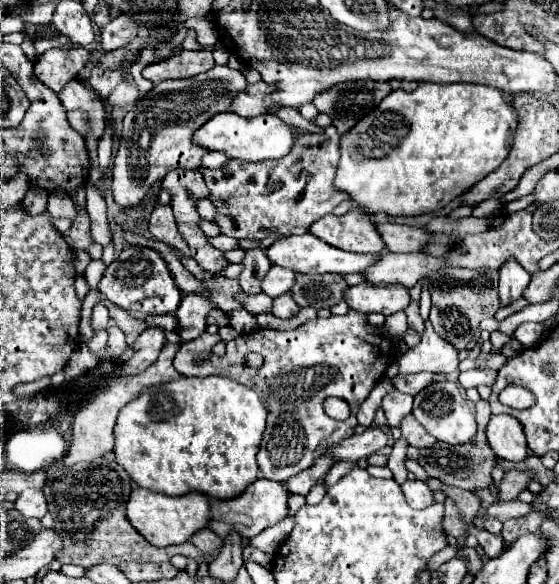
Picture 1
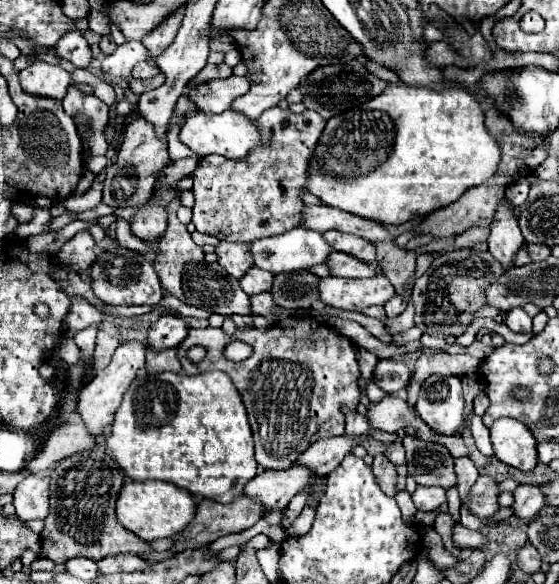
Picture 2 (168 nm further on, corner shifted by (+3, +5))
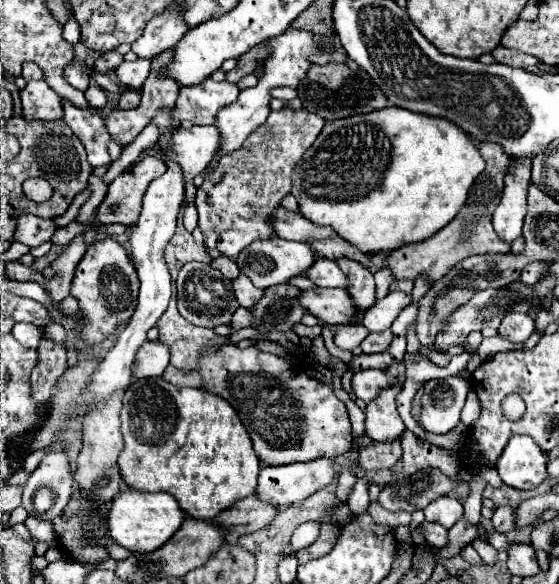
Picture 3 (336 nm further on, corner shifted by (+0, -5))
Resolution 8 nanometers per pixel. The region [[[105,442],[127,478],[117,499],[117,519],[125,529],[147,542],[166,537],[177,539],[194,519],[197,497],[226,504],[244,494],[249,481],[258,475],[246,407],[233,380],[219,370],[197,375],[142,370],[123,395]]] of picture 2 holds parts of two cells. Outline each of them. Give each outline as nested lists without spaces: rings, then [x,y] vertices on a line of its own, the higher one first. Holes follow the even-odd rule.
[[[145,369],[135,376],[115,412],[110,434],[105,439],[110,456],[136,482],[159,480],[173,483],[194,497],[226,504],[234,501],[257,473],[254,440],[248,413],[236,385],[225,372],[210,370],[197,375],[186,373],[149,373]]]
[[[127,479],[117,499],[116,516],[125,529],[135,533],[141,540],[152,542],[166,537],[177,539],[194,519],[196,500],[197,497],[173,483],[159,480],[136,482]]]

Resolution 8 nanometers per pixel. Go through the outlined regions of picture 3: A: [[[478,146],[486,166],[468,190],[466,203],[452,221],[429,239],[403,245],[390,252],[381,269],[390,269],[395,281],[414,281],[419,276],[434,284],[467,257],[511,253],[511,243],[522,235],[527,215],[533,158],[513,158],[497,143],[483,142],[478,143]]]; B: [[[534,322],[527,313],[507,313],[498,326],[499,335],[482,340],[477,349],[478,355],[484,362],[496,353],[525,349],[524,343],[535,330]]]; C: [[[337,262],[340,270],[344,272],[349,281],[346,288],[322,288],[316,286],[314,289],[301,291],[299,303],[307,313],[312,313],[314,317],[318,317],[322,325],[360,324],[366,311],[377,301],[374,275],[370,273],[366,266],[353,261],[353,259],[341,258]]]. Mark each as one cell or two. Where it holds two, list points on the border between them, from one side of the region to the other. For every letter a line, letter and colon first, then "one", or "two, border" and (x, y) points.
A: two, border (512, 157), (503, 179), (498, 204), (491, 218), (495, 232), (510, 244)
B: two, border (499, 334), (512, 342), (523, 343)
C: two, border (346, 288), (351, 302), (357, 309), (357, 314), (348, 322)

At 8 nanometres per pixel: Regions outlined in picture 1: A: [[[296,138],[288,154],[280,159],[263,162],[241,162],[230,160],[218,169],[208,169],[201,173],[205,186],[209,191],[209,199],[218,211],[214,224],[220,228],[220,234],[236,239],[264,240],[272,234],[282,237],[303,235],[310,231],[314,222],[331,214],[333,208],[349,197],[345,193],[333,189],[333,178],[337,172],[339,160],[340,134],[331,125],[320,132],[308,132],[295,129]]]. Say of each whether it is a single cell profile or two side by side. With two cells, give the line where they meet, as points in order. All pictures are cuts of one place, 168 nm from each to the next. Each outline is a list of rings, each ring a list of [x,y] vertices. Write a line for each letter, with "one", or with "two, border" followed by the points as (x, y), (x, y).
A: one

